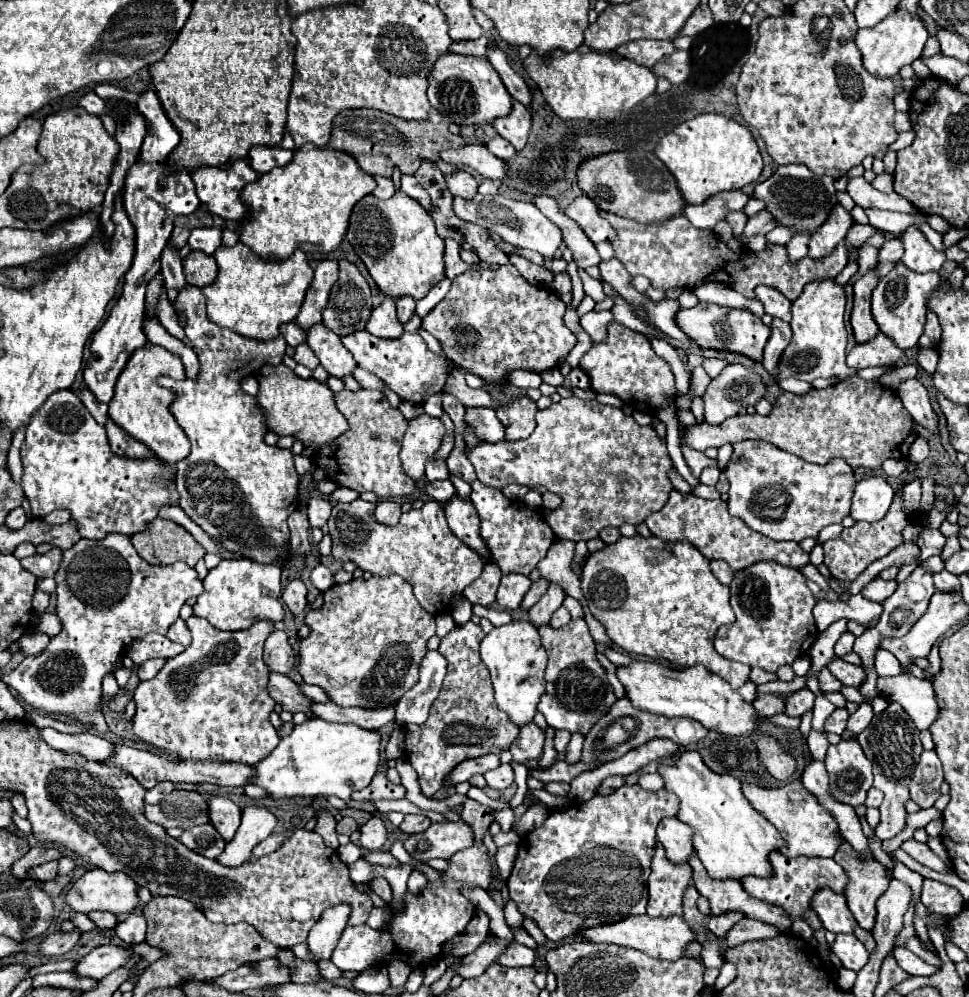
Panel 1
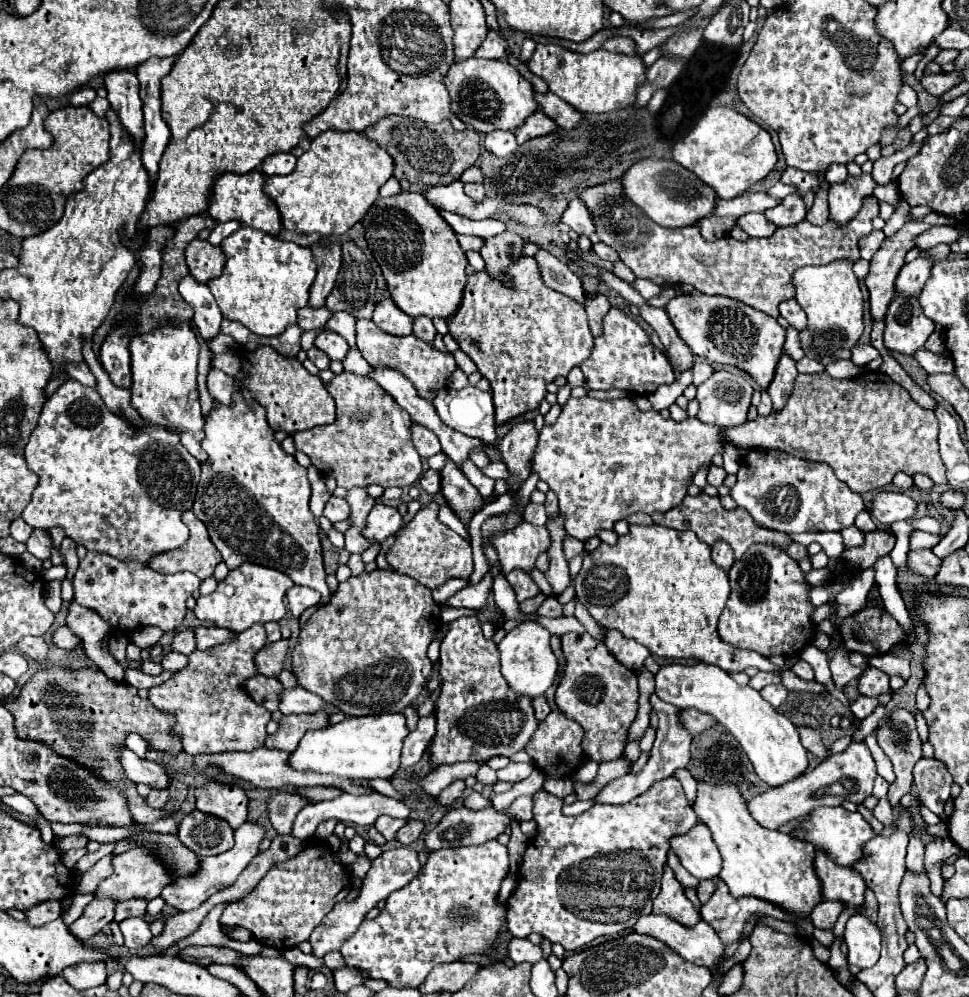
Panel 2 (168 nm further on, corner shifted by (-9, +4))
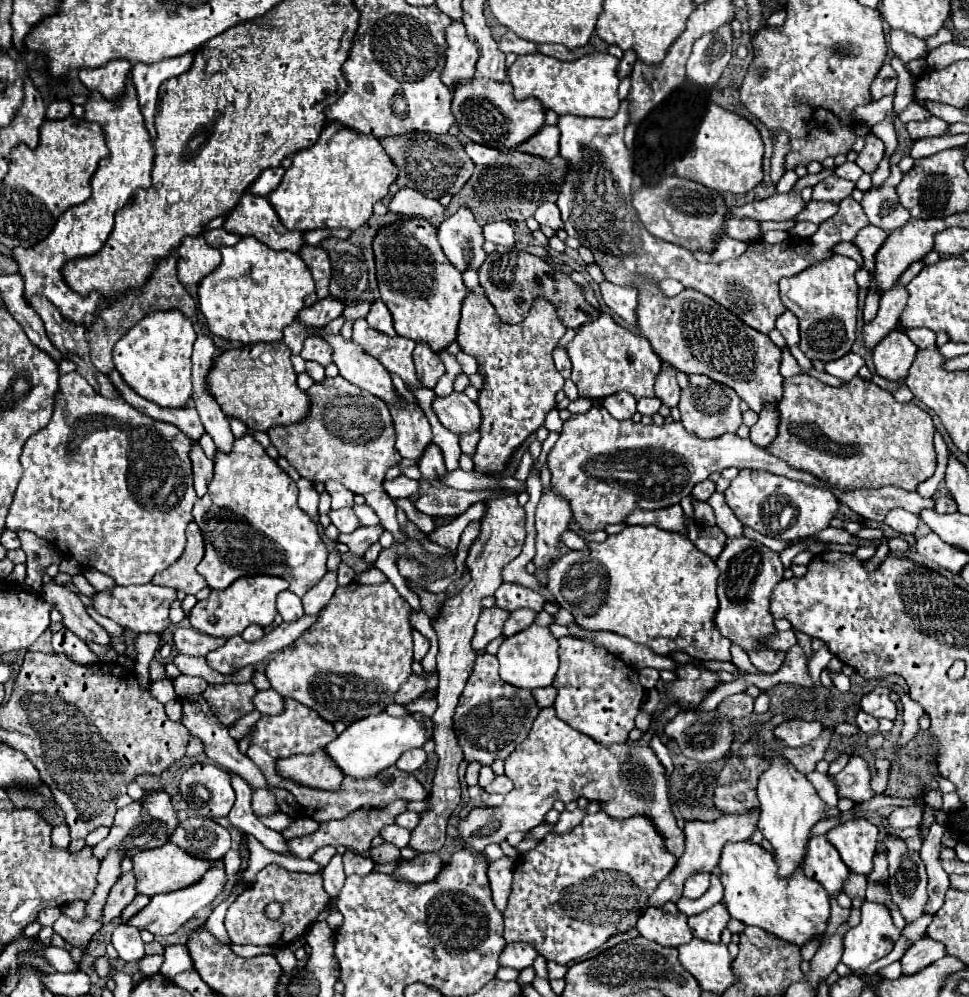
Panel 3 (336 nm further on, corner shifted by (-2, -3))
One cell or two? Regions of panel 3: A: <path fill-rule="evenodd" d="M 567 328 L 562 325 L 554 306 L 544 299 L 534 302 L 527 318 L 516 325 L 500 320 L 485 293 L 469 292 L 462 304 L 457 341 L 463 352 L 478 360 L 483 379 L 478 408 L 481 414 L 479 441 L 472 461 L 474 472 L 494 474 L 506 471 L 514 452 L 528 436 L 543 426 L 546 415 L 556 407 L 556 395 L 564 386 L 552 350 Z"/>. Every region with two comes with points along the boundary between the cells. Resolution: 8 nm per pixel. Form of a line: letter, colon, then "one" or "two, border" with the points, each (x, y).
A: one

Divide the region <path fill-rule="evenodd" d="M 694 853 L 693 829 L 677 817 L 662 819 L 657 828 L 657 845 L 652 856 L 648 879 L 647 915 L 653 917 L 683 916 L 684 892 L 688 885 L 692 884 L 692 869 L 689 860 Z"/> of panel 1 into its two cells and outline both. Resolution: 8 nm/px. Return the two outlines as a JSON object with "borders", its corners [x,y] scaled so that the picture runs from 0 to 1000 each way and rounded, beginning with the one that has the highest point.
{"borders":[[[[699,819],[681,823],[678,830],[678,845],[685,850],[687,861],[696,867],[711,867],[717,856],[715,831]]],[[[678,845],[673,859],[672,875],[669,882],[669,906],[667,917],[674,920],[705,919],[705,899],[713,888],[714,872],[712,867],[696,867],[689,864],[685,850]]]]}

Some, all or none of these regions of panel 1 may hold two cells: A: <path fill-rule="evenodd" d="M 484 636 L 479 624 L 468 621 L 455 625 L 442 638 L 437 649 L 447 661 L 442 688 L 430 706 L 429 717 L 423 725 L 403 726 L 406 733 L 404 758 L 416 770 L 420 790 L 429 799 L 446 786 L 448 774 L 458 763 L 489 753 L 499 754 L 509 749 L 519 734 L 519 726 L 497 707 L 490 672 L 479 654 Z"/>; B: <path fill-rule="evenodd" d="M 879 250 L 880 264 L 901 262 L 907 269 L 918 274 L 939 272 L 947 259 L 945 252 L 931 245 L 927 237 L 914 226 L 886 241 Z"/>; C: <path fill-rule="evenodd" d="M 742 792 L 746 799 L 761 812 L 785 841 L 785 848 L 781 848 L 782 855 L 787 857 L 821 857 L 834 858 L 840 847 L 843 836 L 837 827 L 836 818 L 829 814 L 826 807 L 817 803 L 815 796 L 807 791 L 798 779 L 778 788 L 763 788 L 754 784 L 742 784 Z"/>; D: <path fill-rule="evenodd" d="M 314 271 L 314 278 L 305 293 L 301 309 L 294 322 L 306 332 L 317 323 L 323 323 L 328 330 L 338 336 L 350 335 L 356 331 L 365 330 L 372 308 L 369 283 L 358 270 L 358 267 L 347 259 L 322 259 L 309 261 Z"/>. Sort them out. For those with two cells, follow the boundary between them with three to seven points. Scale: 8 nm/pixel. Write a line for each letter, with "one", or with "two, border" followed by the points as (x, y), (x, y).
A: one
B: two, border (901, 235), (900, 241), (903, 244), (903, 252), (899, 259), (900, 261)
C: one
D: two, border (339, 261), (338, 276), (330, 287), (326, 304), (322, 310), (322, 322)

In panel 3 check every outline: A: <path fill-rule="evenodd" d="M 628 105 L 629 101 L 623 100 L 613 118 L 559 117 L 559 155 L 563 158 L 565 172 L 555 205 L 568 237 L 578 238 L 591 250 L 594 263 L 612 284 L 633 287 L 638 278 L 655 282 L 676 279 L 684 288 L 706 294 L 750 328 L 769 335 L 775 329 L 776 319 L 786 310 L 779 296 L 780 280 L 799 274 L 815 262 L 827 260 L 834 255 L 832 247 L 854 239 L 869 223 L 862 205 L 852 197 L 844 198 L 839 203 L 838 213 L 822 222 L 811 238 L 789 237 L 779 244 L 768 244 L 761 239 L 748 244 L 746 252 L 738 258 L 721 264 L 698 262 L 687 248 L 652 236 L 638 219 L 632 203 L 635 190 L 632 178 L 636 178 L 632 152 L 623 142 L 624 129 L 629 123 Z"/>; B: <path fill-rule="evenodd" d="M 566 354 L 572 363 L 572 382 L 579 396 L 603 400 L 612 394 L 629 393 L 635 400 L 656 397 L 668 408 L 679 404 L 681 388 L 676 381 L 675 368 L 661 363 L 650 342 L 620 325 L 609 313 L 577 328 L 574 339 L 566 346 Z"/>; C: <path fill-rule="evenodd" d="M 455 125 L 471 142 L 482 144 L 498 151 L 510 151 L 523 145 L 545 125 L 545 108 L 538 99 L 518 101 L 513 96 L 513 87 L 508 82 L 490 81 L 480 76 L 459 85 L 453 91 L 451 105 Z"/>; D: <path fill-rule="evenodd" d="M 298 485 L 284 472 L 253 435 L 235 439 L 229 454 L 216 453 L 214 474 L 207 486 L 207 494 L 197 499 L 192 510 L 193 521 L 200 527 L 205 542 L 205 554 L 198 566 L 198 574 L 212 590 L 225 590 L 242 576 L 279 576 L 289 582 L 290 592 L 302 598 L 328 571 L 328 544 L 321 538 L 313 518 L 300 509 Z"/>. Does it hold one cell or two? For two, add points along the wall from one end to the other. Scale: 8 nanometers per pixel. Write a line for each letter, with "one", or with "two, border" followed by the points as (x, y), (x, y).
A: one
B: two, border (662, 363), (653, 386), (655, 396)
C: one
D: one

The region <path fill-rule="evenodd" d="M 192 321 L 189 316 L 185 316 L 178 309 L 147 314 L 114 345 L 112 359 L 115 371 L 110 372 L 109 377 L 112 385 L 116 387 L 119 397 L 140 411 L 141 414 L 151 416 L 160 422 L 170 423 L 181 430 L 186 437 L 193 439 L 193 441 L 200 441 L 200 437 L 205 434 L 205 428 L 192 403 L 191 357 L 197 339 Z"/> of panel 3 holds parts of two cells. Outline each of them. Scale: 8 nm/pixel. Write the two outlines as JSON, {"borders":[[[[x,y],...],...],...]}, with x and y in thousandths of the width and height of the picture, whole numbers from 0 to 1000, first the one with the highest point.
{"borders":[[[[184,310],[157,313],[120,343],[116,355],[119,372],[139,395],[175,410],[198,404],[197,358],[203,340],[198,322]]],[[[121,372],[114,373],[112,378],[116,386],[120,388],[123,398],[144,412],[146,415],[151,415],[159,419],[159,421],[172,423],[175,426],[182,427],[184,431],[187,431],[192,438],[199,440],[199,442],[206,442],[206,438],[212,435],[211,426],[206,422],[199,404],[194,405],[194,407],[188,410],[175,410],[173,408],[163,407],[160,406],[160,403],[156,403],[156,401],[151,401],[151,399],[139,395],[138,391],[135,391],[134,387],[131,387],[127,383],[126,377]]]]}

